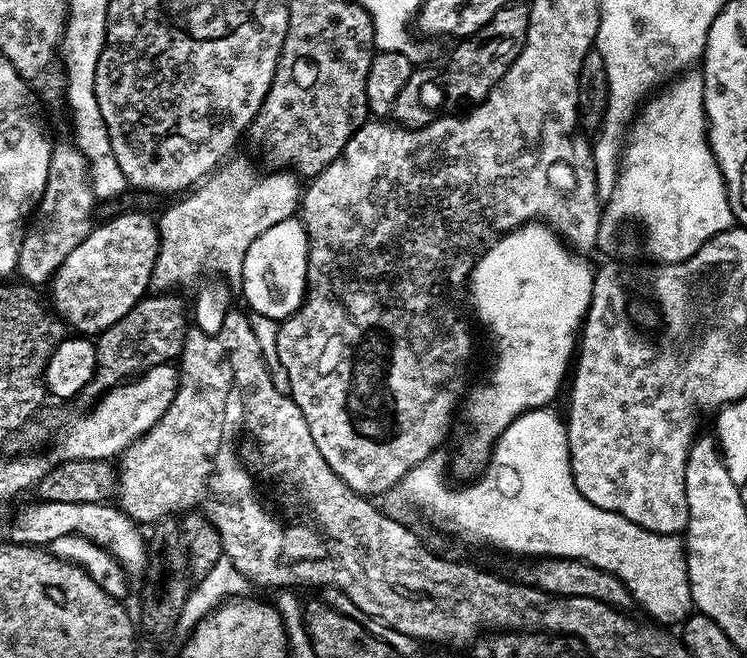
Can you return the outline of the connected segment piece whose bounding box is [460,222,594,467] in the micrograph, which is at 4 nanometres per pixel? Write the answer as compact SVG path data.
M533 222L524 224L514 231L508 232L506 235L497 238L493 244L489 244L487 250L480 255L476 265L472 268L470 283L467 285L467 295L472 295L472 308L476 311L476 316L480 319L480 324L486 331L492 335L492 344L496 347L496 357L492 360L492 369L488 372L488 377L481 384L476 384L467 389L466 399L462 404L462 416L468 419L468 424L472 427L472 433L464 440L461 446L463 460L470 466L483 467L490 460L488 456L488 444L495 445L499 441L501 434L506 430L506 426L510 426L510 422L518 419L523 412L528 412L532 408L543 408L553 403L552 399L560 392L560 387L565 387L566 377L570 372L570 365L573 363L574 357L578 352L578 341L584 326L585 320L588 319L588 307L592 301L592 282L594 279L594 268L587 264L585 257L581 253L573 250L569 245L565 244L555 232L546 224Z

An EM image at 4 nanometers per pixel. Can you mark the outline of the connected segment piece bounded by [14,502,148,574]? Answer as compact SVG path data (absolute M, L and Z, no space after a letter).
M32 502L29 508L15 513L15 543L33 546L50 546L54 538L63 536L81 536L93 540L100 548L104 548L116 559L125 573L143 573L148 566L148 545L145 533L119 507L111 503L83 504L82 502Z

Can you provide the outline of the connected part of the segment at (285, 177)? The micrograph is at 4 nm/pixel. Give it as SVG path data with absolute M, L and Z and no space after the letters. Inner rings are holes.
M244 156L237 160L229 159L199 187L180 198L185 200L170 205L158 216L160 245L151 282L157 293L168 294L180 290L176 288L183 284L195 285L196 276L203 272L214 272L210 274L232 286L242 284L243 262L254 240L268 227L295 217L302 199L301 181L291 171L268 171L272 172L265 176L256 172L255 166Z

